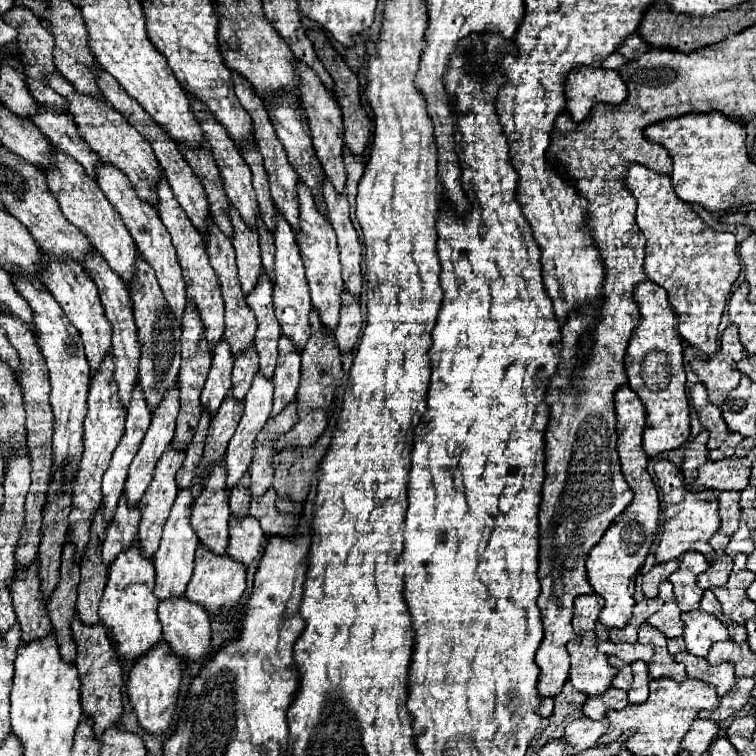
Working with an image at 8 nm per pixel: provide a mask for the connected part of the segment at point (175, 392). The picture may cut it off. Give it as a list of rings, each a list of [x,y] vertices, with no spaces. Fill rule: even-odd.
[[[175,385],[161,399],[159,407],[153,411],[151,427],[149,427],[147,435],[143,437],[139,453],[135,455],[135,459],[129,467],[129,477],[125,483],[125,495],[127,495],[127,501],[131,505],[137,505],[137,501],[147,491],[147,487],[153,479],[153,469],[173,439],[175,419],[179,413],[179,389],[177,387],[179,385]]]

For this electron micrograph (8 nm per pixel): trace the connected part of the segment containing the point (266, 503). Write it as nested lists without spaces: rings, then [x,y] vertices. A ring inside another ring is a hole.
[[[275,489],[267,491],[267,495],[261,495],[259,499],[251,499],[249,513],[259,519],[261,529],[267,535],[291,535],[297,519],[295,515],[279,513],[275,507],[275,499],[277,499]]]

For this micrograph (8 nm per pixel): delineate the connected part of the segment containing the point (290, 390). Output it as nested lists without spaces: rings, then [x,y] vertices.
[[[281,335],[281,339],[279,339],[279,359],[277,359],[275,375],[273,375],[275,403],[273,403],[271,415],[277,415],[279,411],[283,411],[285,405],[289,405],[295,399],[297,387],[299,387],[299,377],[301,377],[301,353],[291,343],[291,339]]]

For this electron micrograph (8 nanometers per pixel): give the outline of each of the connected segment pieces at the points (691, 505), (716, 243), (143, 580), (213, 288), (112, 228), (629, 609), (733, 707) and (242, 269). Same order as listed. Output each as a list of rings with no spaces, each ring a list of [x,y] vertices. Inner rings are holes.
[[[657,461],[655,463],[655,477],[657,477],[657,487],[659,487],[659,497],[661,497],[661,533],[659,533],[659,543],[655,549],[655,561],[671,561],[679,559],[687,551],[699,551],[709,563],[715,559],[715,551],[709,545],[711,535],[719,529],[719,507],[717,507],[717,497],[719,493],[715,489],[707,489],[701,493],[687,491],[683,473],[671,463],[671,461]]]
[[[637,163],[625,171],[623,183],[637,199],[637,225],[647,239],[645,275],[667,291],[681,337],[707,355],[715,353],[721,315],[741,271],[735,235],[717,233],[703,223],[691,205],[675,195],[667,173],[655,173]]]
[[[129,547],[111,563],[109,567],[109,581],[105,587],[105,595],[99,605],[99,617],[109,629],[109,639],[117,653],[127,661],[139,659],[147,653],[155,643],[161,641],[161,627],[157,619],[157,605],[155,599],[155,567],[151,559],[143,559],[139,555],[139,547]]]
[[[165,177],[159,179],[157,183],[157,197],[159,197],[159,203],[157,203],[157,211],[161,215],[161,221],[163,225],[167,227],[167,231],[171,233],[171,239],[173,239],[173,245],[177,249],[177,259],[179,259],[179,265],[183,269],[183,279],[185,279],[185,285],[187,285],[187,297],[195,301],[197,305],[197,311],[201,315],[201,321],[205,323],[205,335],[207,335],[207,341],[209,345],[217,345],[223,337],[223,299],[221,299],[221,287],[219,287],[219,279],[209,263],[209,257],[207,257],[207,249],[205,249],[205,239],[203,235],[193,227],[193,223],[189,223],[189,217],[187,213],[181,209],[181,205],[177,203],[177,199],[173,197],[171,193],[171,187],[167,183]]]
[[[55,147],[55,161],[57,161],[55,169],[51,167],[51,171],[43,171],[43,173],[45,173],[47,187],[55,195],[63,215],[91,241],[91,245],[107,259],[109,267],[129,285],[129,281],[133,279],[137,247],[135,247],[133,237],[129,235],[125,223],[121,221],[119,213],[111,207],[111,203],[107,201],[103,191],[97,187],[95,179],[87,177],[83,167],[75,159],[71,159],[67,153],[57,151],[57,147]]]
[[[621,385],[615,391],[615,417],[617,417],[617,453],[625,481],[633,491],[633,503],[609,525],[601,541],[591,549],[587,557],[587,575],[595,593],[605,599],[605,607],[599,611],[599,621],[607,627],[625,627],[633,613],[633,589],[635,577],[641,569],[659,529],[659,497],[651,475],[647,473],[647,453],[641,447],[641,433],[645,429],[645,407],[637,393],[629,385]]]
[[[747,677],[737,679],[735,687],[731,687],[731,691],[721,697],[719,707],[715,711],[699,711],[699,719],[711,719],[711,721],[729,719],[735,711],[739,711],[747,703],[753,685],[755,685],[753,679],[747,679]]]
[[[231,207],[229,213],[231,225],[233,225],[233,247],[237,253],[237,267],[239,267],[239,281],[243,287],[243,293],[249,295],[259,279],[261,273],[261,255],[259,255],[259,235],[255,229],[247,227],[241,221],[239,211]]]

